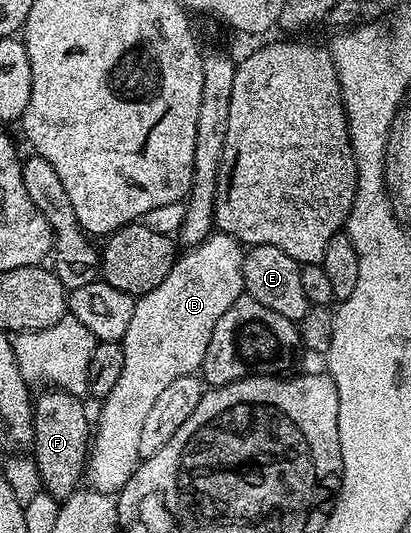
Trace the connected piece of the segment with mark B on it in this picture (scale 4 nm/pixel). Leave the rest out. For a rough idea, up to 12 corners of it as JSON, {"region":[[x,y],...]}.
{"region":[[211,234],[133,305],[100,401],[87,484],[120,493],[151,405],[194,375],[244,293],[243,248]]}

